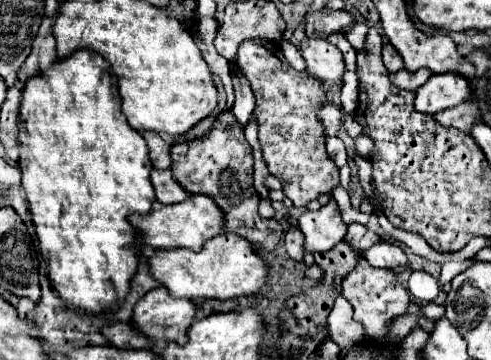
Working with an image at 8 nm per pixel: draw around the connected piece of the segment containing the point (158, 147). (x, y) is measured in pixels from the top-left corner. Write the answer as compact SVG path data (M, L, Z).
M143 131L143 139L147 141L149 147L149 157L155 169L169 169L171 167L171 157L169 157L169 145L153 131Z

